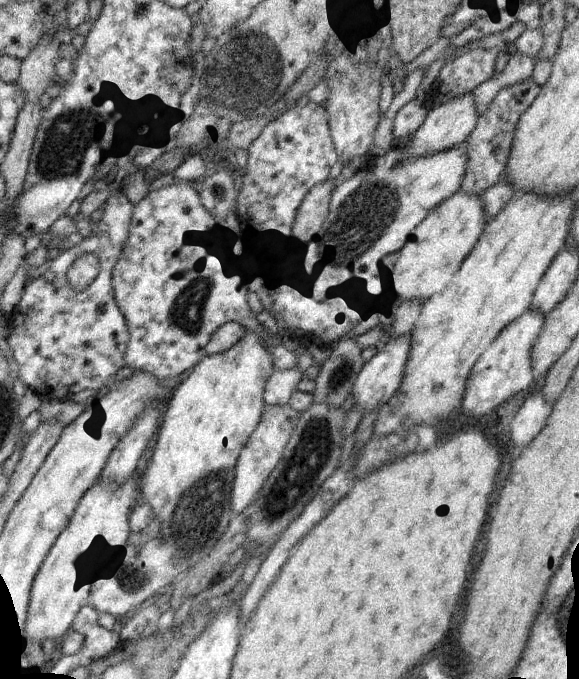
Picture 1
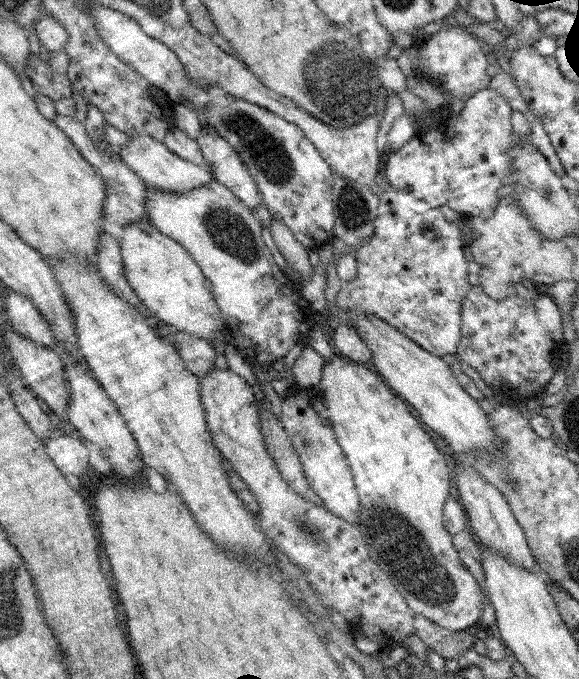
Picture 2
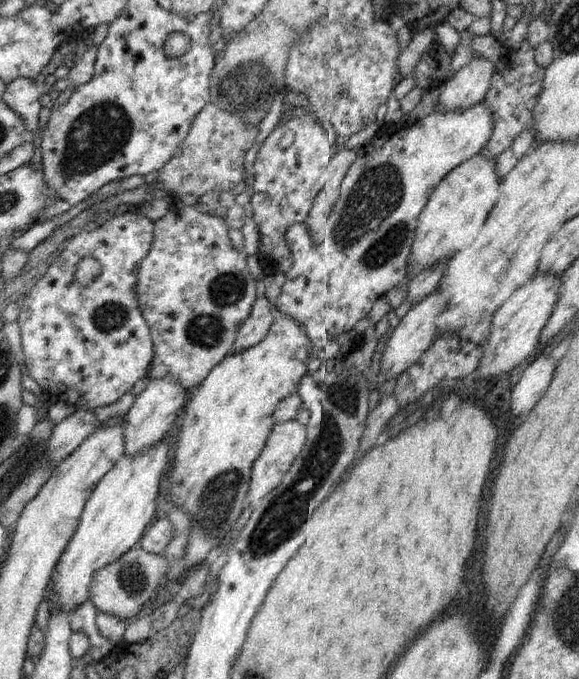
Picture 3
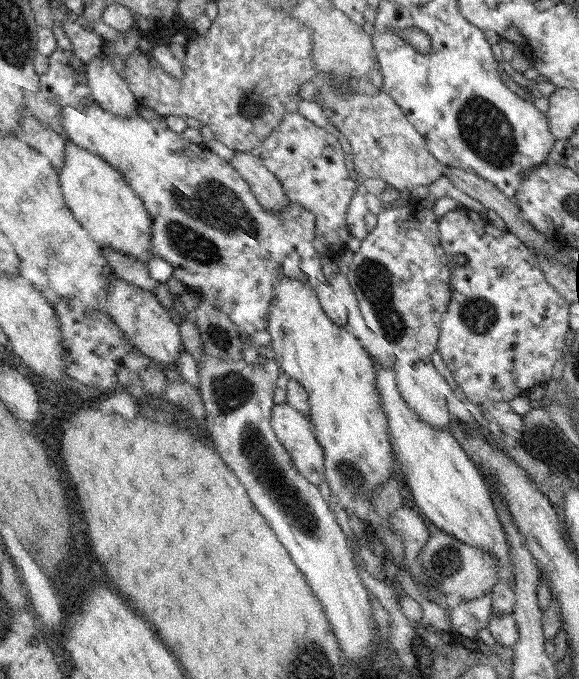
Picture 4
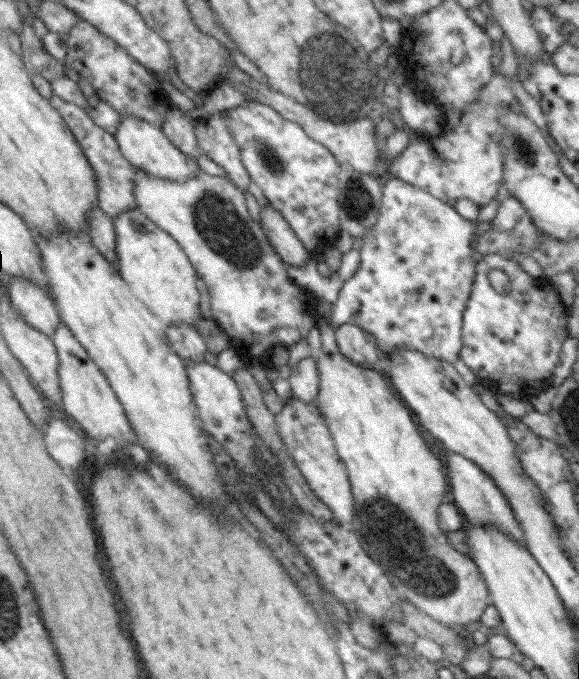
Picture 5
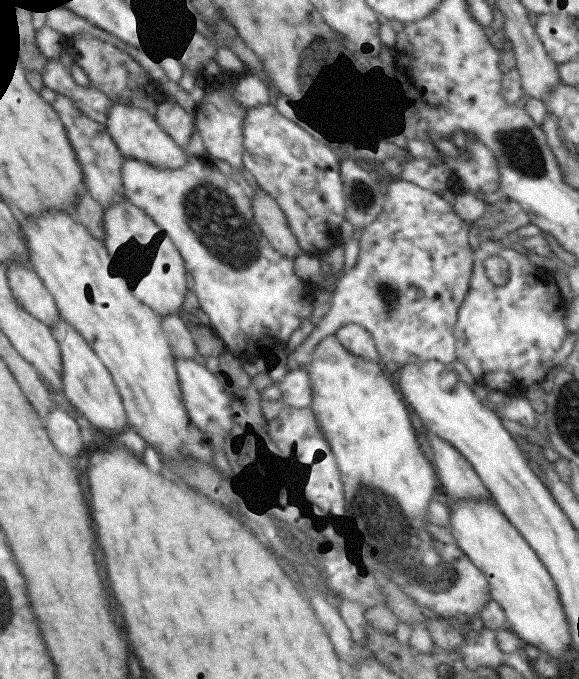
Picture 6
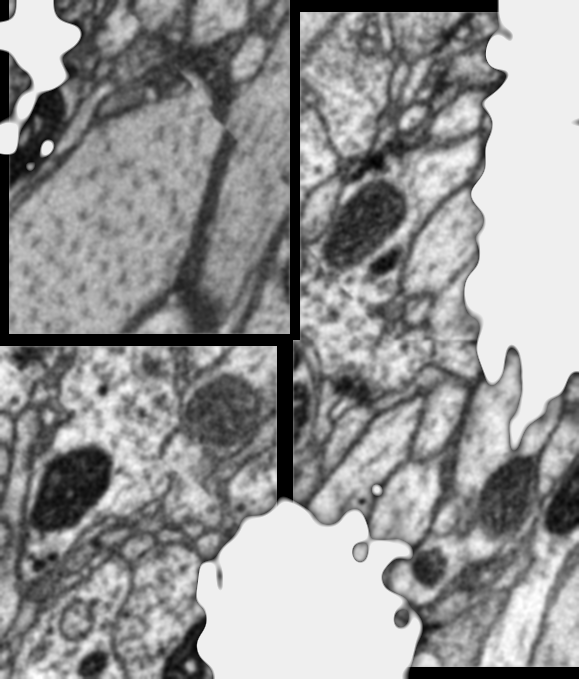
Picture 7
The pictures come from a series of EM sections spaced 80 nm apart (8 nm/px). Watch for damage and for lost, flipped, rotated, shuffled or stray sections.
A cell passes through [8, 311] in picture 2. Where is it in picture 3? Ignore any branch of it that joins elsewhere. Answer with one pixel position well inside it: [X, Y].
[565, 248]

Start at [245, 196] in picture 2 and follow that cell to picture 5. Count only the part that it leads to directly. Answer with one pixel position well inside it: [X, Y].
[211, 133]

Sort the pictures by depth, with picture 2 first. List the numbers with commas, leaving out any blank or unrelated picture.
2, 5, 6, 1, 7, 3, 4

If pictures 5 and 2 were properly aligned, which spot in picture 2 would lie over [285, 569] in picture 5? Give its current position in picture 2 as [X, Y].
[280, 568]

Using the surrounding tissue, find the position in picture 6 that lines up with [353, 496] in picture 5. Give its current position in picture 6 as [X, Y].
[348, 498]

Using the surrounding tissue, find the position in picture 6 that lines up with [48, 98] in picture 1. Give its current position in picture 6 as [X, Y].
[534, 105]

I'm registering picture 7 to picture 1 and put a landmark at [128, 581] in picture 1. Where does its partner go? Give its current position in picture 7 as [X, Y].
[428, 576]

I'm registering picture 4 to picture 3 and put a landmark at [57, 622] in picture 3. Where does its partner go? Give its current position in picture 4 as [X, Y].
[528, 612]

